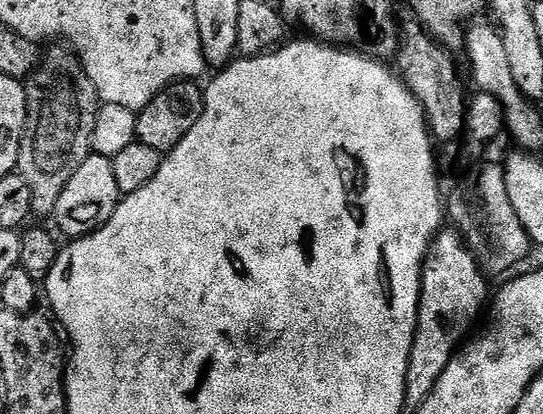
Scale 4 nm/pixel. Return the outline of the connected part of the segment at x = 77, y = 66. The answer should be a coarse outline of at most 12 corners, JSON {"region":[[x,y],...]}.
{"region":[[75,51],[25,82],[17,173],[54,215],[93,152],[101,105]]}

